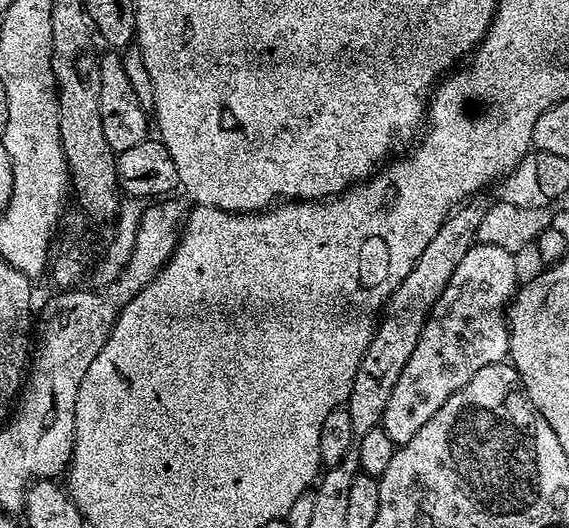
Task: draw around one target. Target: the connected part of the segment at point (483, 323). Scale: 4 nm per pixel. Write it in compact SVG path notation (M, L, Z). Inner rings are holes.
M475 244L460 258L460 266L452 270L448 286L432 306L420 342L412 350L412 358L404 362L400 380L392 389L392 398L384 406L380 427L395 446L412 442L416 434L484 366L501 364L510 355L508 305L519 287L515 253L491 244Z

